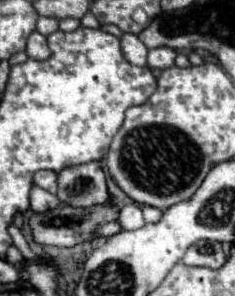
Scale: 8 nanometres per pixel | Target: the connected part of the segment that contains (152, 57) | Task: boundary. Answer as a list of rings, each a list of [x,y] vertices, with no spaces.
[[[153,48],[147,54],[147,68],[165,70],[175,64],[175,56],[177,56],[177,52],[173,48]]]

